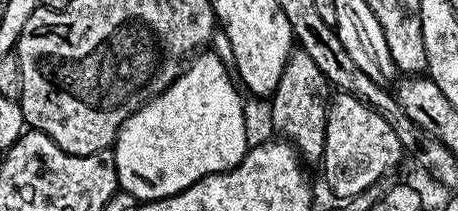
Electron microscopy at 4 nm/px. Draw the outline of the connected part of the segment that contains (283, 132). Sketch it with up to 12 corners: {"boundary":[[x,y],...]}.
{"boundary":[[292,48],[269,98],[271,125],[322,162],[333,86]]}

